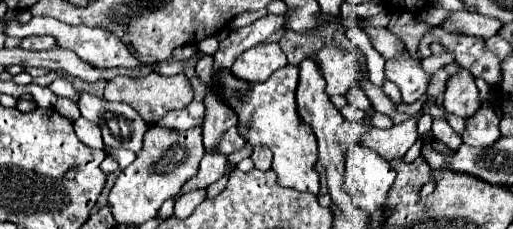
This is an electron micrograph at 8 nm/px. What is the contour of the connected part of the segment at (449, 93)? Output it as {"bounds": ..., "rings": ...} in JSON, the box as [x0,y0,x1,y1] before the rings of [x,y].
{"bounds":[443,68,481,118],"rings":[[[459,68],[447,80],[443,108],[455,116],[467,118],[467,116],[473,116],[479,110],[479,106],[481,104],[479,104],[479,92],[475,86],[475,78],[471,78],[467,70]]]}

